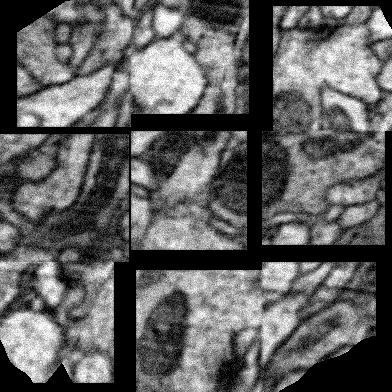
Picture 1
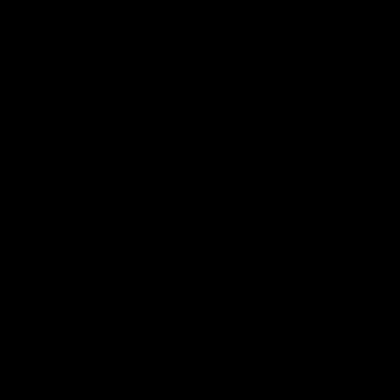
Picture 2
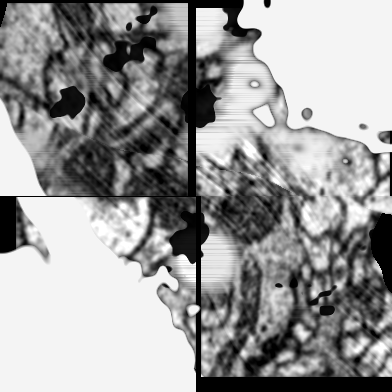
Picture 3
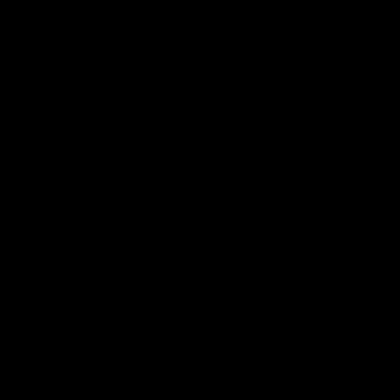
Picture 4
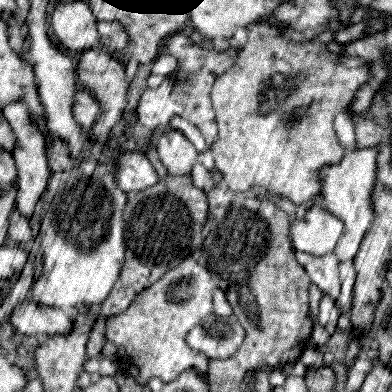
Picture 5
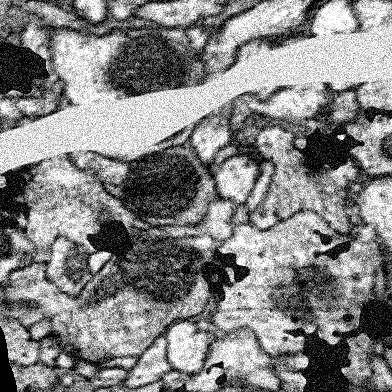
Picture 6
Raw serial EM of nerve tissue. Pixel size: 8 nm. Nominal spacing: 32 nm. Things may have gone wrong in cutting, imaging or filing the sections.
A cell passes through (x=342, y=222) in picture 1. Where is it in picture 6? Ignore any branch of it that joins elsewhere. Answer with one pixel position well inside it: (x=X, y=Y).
(x=104, y=377)

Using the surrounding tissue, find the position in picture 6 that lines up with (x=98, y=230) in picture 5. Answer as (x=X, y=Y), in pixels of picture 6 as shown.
(x=138, y=84)

